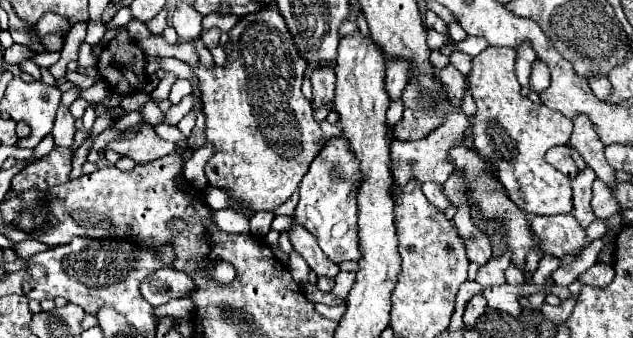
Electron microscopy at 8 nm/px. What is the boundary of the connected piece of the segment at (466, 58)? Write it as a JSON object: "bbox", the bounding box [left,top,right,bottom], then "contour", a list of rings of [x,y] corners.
{"bbox":[450,49,472,75],"contour":[[[452,49],[452,53],[450,53],[450,63],[452,63],[458,71],[462,71],[464,75],[468,75],[468,71],[470,71],[470,61],[472,61],[470,55],[460,53],[458,49]]]}

